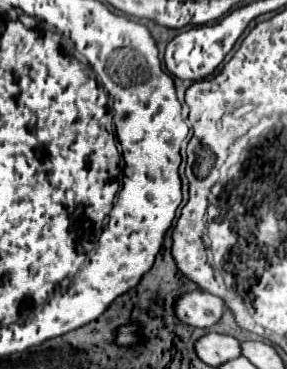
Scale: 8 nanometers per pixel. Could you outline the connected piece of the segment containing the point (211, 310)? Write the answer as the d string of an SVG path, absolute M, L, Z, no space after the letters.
M194 290L180 294L174 302L174 310L178 314L178 320L196 328L206 328L222 318L224 302L210 292Z

